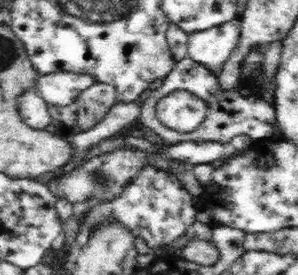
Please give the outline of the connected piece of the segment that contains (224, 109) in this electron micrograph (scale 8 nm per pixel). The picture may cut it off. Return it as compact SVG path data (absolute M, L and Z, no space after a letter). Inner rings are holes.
M183 57L181 61L176 61L173 69L162 79L162 85L154 91L147 91L147 96L142 105L140 121L149 129L160 135L169 144L193 142L193 141L215 141L230 145L231 139L237 135L247 135L254 140L272 139L273 121L276 121L275 108L271 107L261 96L247 93L238 95L234 90L223 91L219 85L220 76L216 71L211 71L204 63L197 63L191 57ZM185 89L193 95L201 97L207 101L209 109L205 120L195 131L177 132L169 127L165 127L155 114L155 105L162 97L169 95L172 91Z

